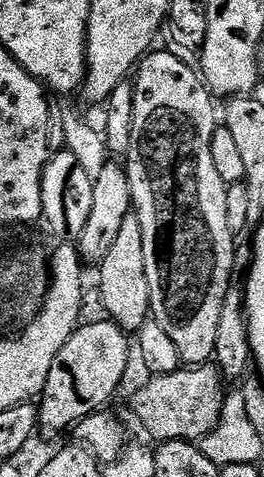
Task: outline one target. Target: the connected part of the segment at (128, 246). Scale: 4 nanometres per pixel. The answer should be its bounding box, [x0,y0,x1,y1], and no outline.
[98,215,151,334]

